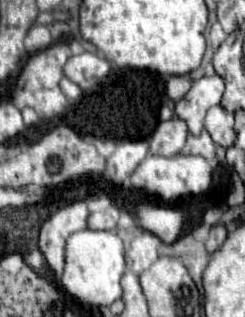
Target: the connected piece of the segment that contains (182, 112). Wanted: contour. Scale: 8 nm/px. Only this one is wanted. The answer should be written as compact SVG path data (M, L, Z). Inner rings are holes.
M220 75L200 77L192 83L190 91L176 103L174 111L180 119L186 121L188 131L192 135L200 135L200 131L204 129L206 111L212 105L218 105L222 95L224 95L224 81Z

